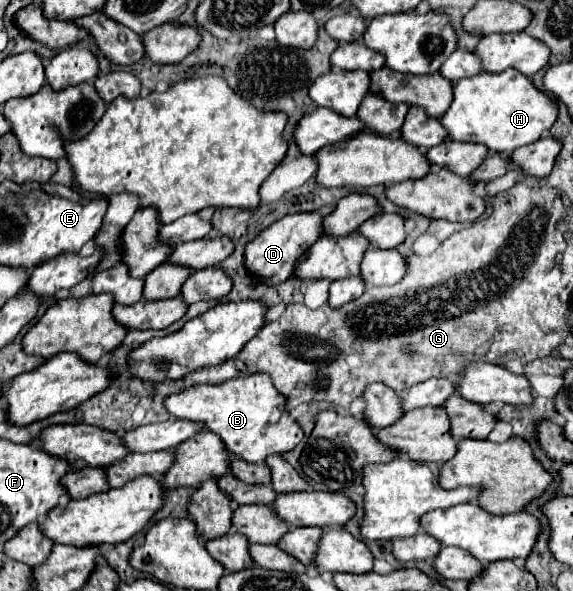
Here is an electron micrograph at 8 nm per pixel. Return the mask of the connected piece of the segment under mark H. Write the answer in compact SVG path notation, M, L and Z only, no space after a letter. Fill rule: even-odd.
M509 68L501 74L487 74L481 72L471 78L461 78L459 82L453 84L453 104L451 108L443 114L439 120L443 128L447 130L447 140L457 140L457 142L473 142L473 144L485 144L491 150L497 152L513 152L521 146L527 146L535 140L539 140L555 122L557 118L557 104L541 90L537 90L531 82L531 78L523 76L521 72Z

